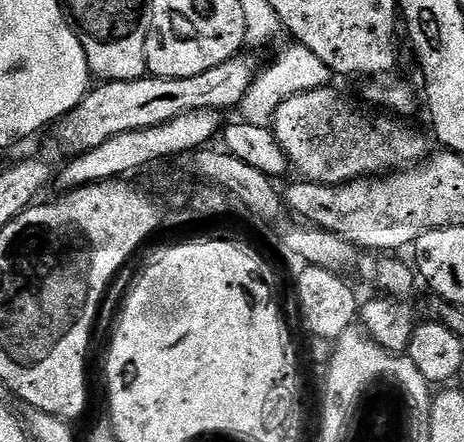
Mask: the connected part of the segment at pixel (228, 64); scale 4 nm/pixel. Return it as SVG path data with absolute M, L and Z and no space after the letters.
M246 53L208 69L208 73L196 73L196 77L179 79L156 79L143 77L132 81L102 81L86 95L63 119L58 120L56 130L63 143L71 147L71 152L91 151L96 145L104 145L108 137L116 133L128 133L132 129L146 129L152 125L164 125L172 117L180 117L196 109L229 112L229 107L237 108L246 95L254 76L256 66Z

